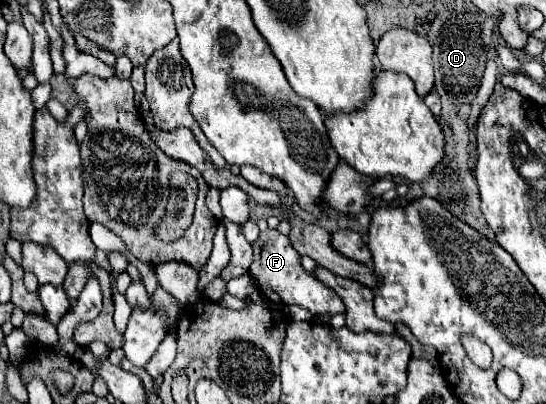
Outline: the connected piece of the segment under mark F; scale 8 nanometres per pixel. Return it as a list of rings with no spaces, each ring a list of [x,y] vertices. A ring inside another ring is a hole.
[[[267,229],[253,243],[253,249],[255,249],[255,259],[249,273],[257,281],[257,287],[267,301],[277,303],[279,299],[281,303],[287,303],[287,305],[295,303],[295,305],[307,307],[315,315],[333,315],[333,313],[345,311],[345,305],[337,297],[337,293],[301,267],[301,255],[293,249],[289,237],[281,235],[277,229]]]

